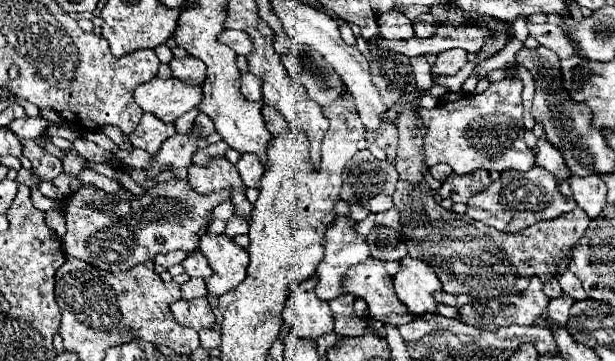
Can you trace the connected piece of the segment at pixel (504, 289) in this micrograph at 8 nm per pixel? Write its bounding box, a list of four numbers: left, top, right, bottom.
[394,103,590,299]

